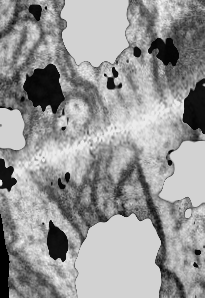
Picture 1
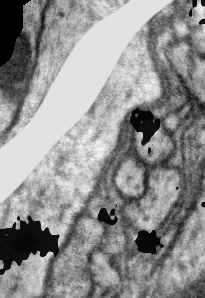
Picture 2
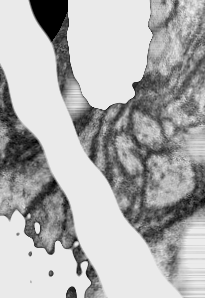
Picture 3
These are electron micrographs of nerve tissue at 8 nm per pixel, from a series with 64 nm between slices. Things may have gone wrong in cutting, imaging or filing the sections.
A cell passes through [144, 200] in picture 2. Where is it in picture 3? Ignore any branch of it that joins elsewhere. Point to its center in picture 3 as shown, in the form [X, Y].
[169, 178]

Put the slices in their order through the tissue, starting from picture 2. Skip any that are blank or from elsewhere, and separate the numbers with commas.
2, 1, 3

